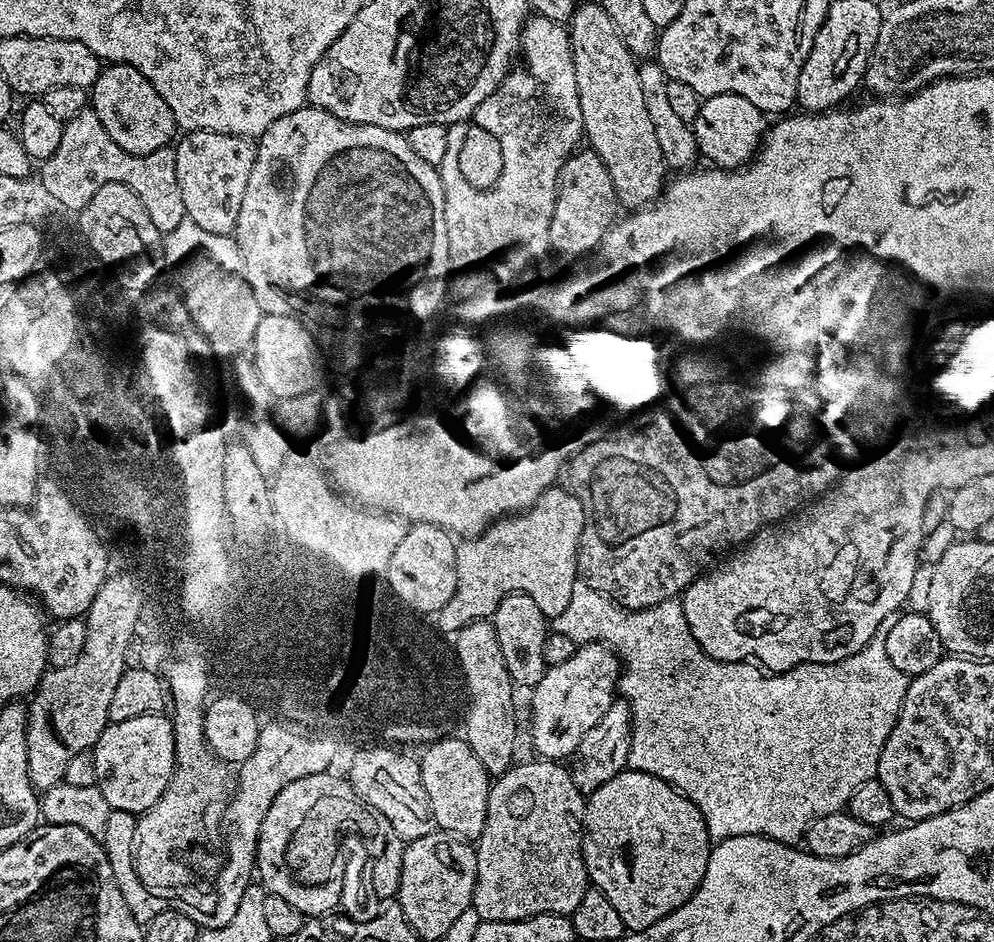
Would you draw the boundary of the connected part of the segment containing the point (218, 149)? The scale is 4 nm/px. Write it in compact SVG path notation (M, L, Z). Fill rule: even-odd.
M189 132L181 137L180 144L175 145L176 165L187 219L210 234L232 236L254 170L256 144L249 137L231 136L225 132Z

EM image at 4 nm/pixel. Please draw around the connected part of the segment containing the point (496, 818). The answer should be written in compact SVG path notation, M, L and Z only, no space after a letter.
M543 758L533 761L533 764L517 763L490 784L486 826L474 844L476 885L472 907L481 920L521 920L547 912L571 914L590 887L582 839L585 793L578 790L576 779L563 763Z

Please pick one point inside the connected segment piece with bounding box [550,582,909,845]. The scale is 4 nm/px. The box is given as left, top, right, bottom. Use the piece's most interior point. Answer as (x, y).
(760, 754)

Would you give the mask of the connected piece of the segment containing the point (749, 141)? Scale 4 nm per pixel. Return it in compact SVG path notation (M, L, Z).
M718 94L707 97L700 105L700 113L694 125L699 155L709 165L725 170L743 168L756 156L766 132L765 113L746 102L738 94Z

